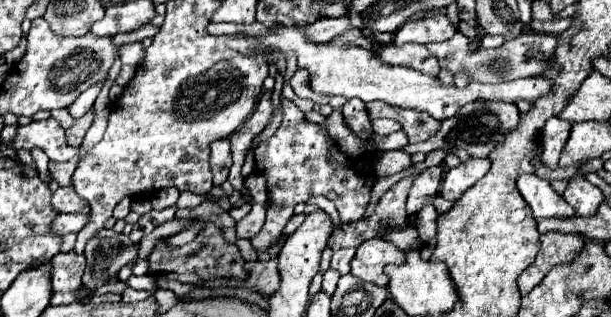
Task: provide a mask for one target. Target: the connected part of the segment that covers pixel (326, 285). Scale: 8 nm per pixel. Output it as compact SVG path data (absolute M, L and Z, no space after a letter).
M328 269L328 271L324 273L322 291L324 291L324 293L328 293L328 297L332 297L332 293L336 291L336 283L338 283L338 279L340 279L340 275L338 275L338 273L334 273L334 269Z

